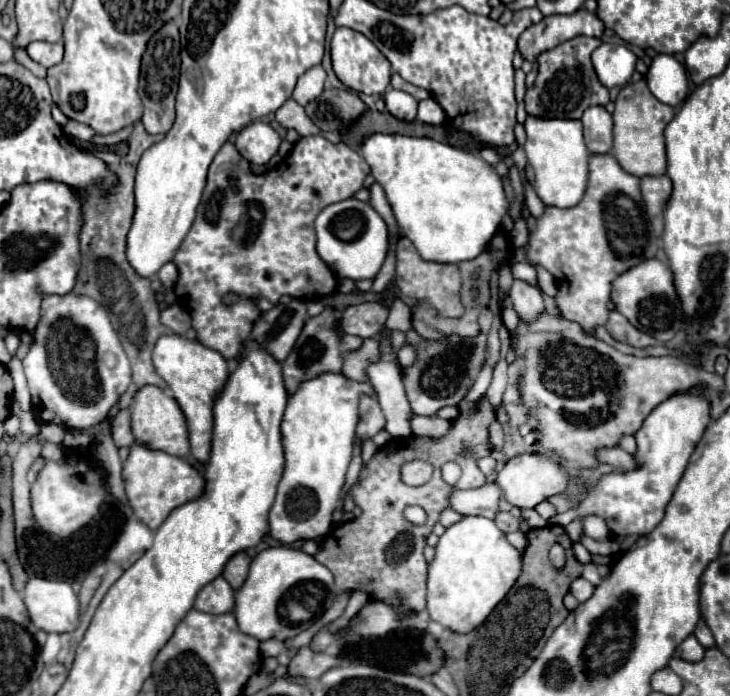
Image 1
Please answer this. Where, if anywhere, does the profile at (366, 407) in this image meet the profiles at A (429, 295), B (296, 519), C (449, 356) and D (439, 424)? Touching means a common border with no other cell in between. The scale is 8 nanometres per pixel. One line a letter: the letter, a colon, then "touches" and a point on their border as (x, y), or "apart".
A: apart
B: touches (358, 412)
C: apart
D: apart

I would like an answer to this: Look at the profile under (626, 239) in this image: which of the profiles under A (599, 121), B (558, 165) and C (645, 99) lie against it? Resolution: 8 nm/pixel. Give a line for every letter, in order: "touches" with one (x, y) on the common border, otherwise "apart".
A: touches (600, 153)
B: touches (584, 191)
C: touches (622, 167)

